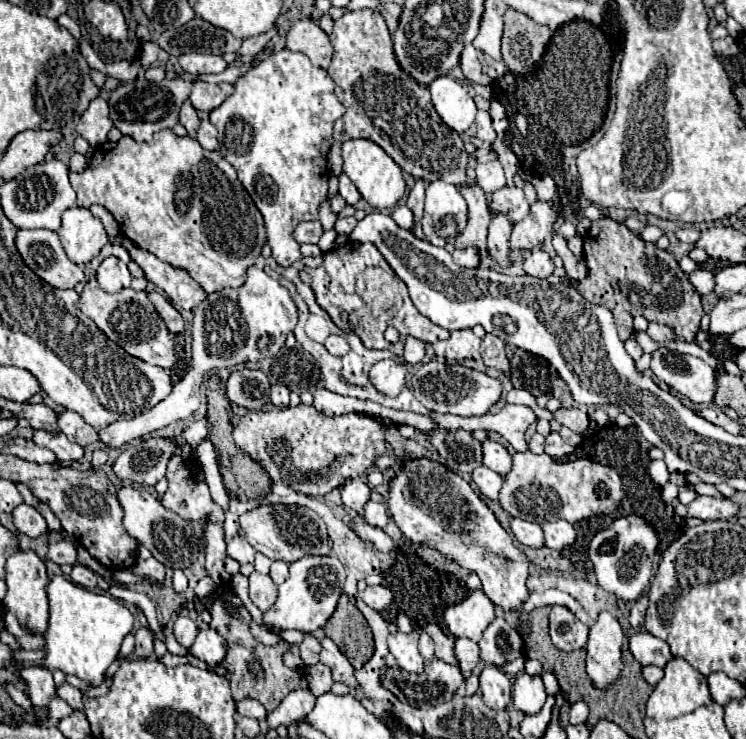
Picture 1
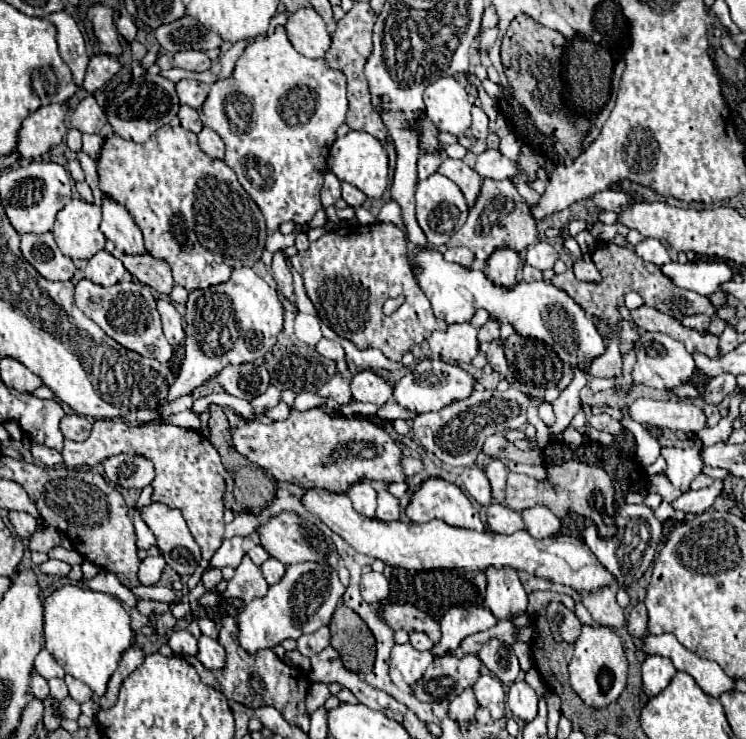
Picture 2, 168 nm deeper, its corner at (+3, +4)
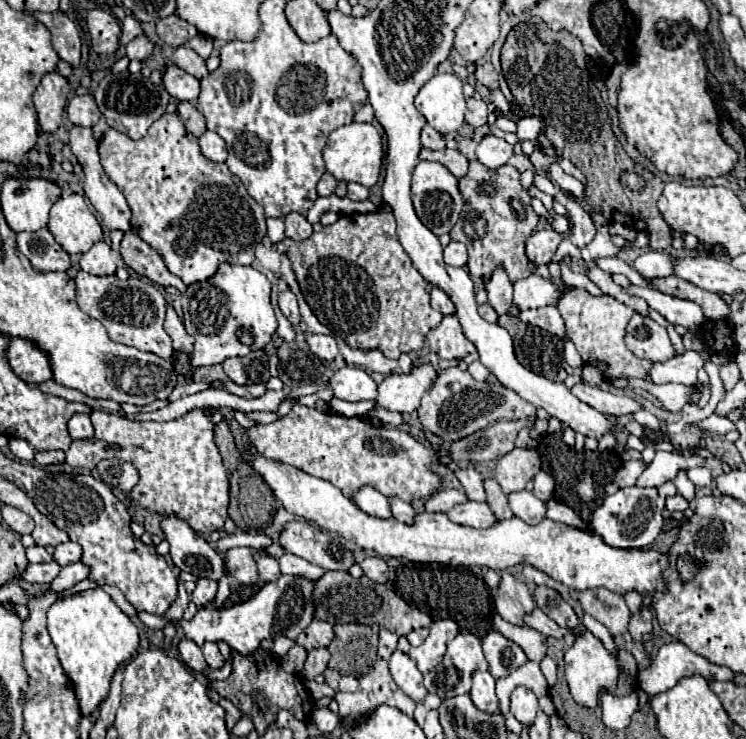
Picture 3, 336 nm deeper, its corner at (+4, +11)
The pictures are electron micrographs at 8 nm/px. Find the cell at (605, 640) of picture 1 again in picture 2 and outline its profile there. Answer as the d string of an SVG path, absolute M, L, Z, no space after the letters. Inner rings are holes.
M583 625L583 631L575 641L573 659L569 663L569 677L577 695L595 709L619 699L627 683L627 659L623 653L623 643L615 629L607 625Z

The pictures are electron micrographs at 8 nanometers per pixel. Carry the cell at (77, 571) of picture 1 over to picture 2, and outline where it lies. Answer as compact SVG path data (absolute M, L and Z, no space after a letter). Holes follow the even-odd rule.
M49 559L47 563L39 565L39 569L43 573L53 573L53 575L59 575L59 577L67 577L69 571L71 571L71 565L65 563L65 561L55 561L55 559Z

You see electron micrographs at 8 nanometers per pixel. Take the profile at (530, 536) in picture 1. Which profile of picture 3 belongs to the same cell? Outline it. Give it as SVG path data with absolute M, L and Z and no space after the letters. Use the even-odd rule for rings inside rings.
M464 502L456 504L446 512L446 516L460 526L472 526L472 528L488 528L496 524L496 516L492 516L492 510L486 502Z

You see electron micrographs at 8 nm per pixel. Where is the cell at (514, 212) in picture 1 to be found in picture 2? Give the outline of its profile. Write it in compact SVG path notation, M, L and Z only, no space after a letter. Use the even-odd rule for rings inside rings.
M483 179L481 195L477 203L469 209L467 223L449 239L447 247L457 247L457 245L469 247L479 261L487 261L487 257L497 247L513 247L515 251L521 251L535 241L537 241L537 223L533 223L533 217L529 215L529 205L517 193L515 185L509 179L505 181Z

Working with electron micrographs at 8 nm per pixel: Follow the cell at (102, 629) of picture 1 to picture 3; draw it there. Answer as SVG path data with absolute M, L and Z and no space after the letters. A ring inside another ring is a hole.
M94 588L60 598L48 610L48 632L56 646L62 668L76 688L82 714L92 714L108 696L110 680L116 668L120 668L138 652L138 628L102 588Z

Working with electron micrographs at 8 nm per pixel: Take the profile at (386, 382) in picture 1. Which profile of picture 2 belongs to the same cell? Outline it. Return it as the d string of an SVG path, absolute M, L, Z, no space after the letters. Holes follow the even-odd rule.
M367 369L367 371L359 371L351 379L351 393L353 393L355 401L383 405L391 397L393 385L387 379L383 379L381 375L377 375L375 371Z

